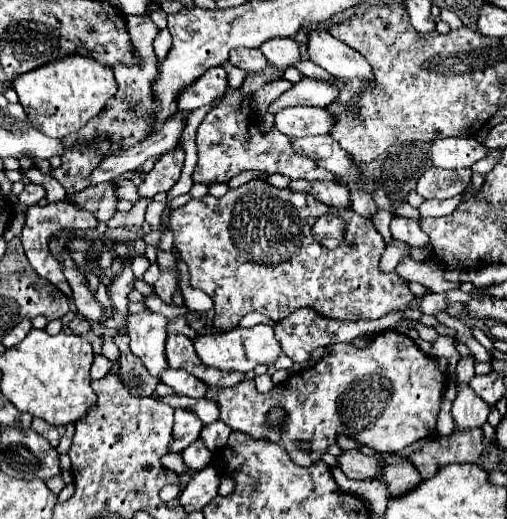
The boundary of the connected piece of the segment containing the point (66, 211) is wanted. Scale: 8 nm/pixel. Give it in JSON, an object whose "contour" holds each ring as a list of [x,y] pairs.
{"contour":[[[58,202],[58,204],[48,204],[48,206],[30,206],[26,210],[26,224],[20,232],[20,238],[22,238],[22,244],[24,244],[24,252],[26,252],[26,258],[28,262],[32,264],[32,268],[42,276],[46,278],[48,282],[52,282],[54,286],[58,286],[66,296],[72,296],[72,290],[58,266],[58,262],[48,254],[48,240],[54,232],[58,230],[66,230],[66,228],[80,228],[80,230],[88,230],[88,228],[96,228],[98,220],[86,212],[86,210],[78,210],[74,208],[72,204],[66,204],[66,202]]]}

